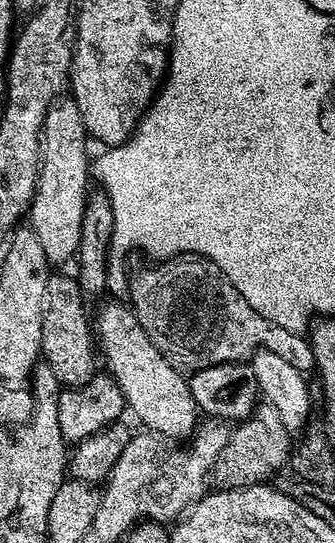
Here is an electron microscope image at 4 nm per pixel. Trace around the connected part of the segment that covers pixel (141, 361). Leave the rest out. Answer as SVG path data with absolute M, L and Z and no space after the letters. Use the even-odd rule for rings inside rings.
M109 301L95 311L95 335L103 359L109 362L108 374L116 379L126 404L141 418L142 428L170 441L185 441L199 426L195 397L191 397L189 380L173 368L155 349L147 329L139 321L132 306L125 301Z

